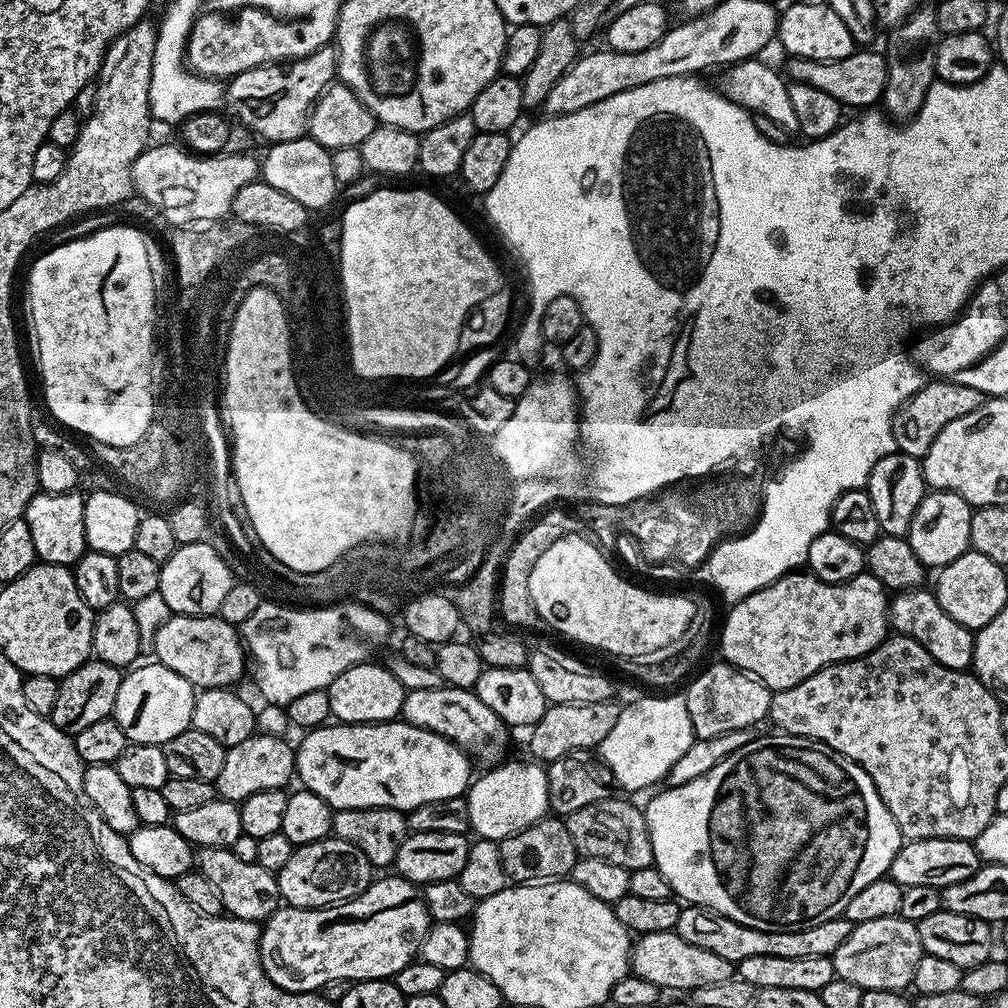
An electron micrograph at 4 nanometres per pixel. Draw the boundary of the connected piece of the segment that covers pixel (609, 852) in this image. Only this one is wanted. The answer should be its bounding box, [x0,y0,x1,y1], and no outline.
[566,798,654,873]

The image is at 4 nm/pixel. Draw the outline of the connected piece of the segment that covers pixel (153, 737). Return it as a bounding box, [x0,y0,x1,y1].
[112,663,197,746]

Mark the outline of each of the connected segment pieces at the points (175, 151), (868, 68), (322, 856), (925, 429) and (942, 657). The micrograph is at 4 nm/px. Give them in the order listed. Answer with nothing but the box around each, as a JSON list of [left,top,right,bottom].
[[132,144,258,226],[787,50,886,110],[276,838,374,908],[892,379,985,458],[888,587,973,672]]

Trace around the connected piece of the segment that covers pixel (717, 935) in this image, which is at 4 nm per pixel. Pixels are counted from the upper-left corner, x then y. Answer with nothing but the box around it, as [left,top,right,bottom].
[675,904,853,962]

